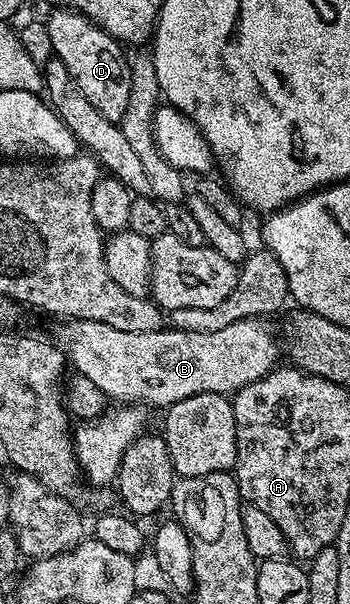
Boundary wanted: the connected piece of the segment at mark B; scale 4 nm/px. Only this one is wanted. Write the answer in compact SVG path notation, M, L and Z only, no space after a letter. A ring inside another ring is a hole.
M265 318L241 319L232 321L232 325L224 325L224 329L216 329L216 333L192 333L163 329L152 333L124 333L124 329L112 329L112 325L104 325L100 321L84 321L72 319L63 322L60 335L60 346L66 352L66 358L73 370L79 375L88 377L88 381L96 384L107 400L117 401L122 405L145 405L147 408L170 408L176 401L184 401L184 397L192 397L196 393L216 393L233 396L246 383L263 379L270 371L275 370L279 362L280 343L274 340Z

